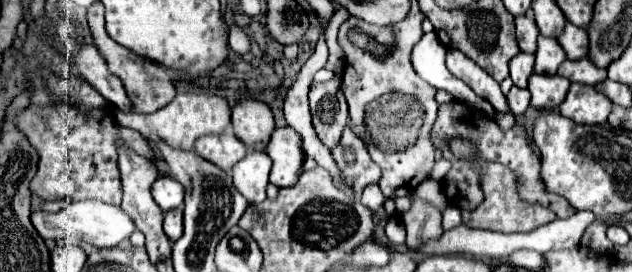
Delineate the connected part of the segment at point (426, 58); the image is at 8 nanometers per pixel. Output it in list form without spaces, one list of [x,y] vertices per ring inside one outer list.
[[[428,32],[428,34],[422,36],[422,42],[418,42],[412,48],[410,60],[412,60],[414,72],[422,80],[426,80],[430,86],[434,86],[436,90],[450,92],[452,98],[458,100],[458,102],[466,102],[468,106],[476,106],[488,118],[496,118],[496,112],[490,106],[490,102],[486,102],[484,98],[480,98],[478,94],[474,94],[474,90],[470,90],[470,86],[466,86],[462,80],[454,78],[446,70],[444,56],[446,56],[444,44],[438,40],[436,32]]]

